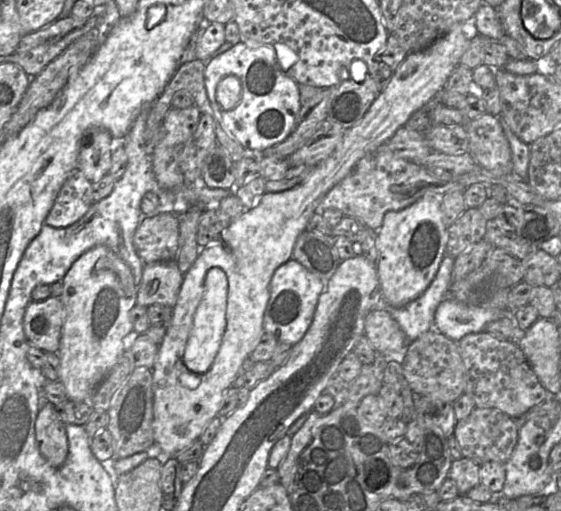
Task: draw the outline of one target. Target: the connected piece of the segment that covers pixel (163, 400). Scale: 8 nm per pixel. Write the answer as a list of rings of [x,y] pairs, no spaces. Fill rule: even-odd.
[[[473,16],[428,47],[407,54],[362,120],[345,131],[337,149],[316,165],[301,184],[280,192],[265,192],[254,207],[232,219],[218,238],[200,251],[184,274],[173,307],[172,323],[166,329],[151,369],[152,428],[154,443],[162,452],[157,456],[162,465],[199,439],[210,421],[217,417],[224,393],[232,386],[240,366],[264,332],[263,319],[272,275],[277,267],[292,258],[298,236],[307,229],[324,196],[362,158],[389,141],[417,110],[439,96],[477,34]]]

